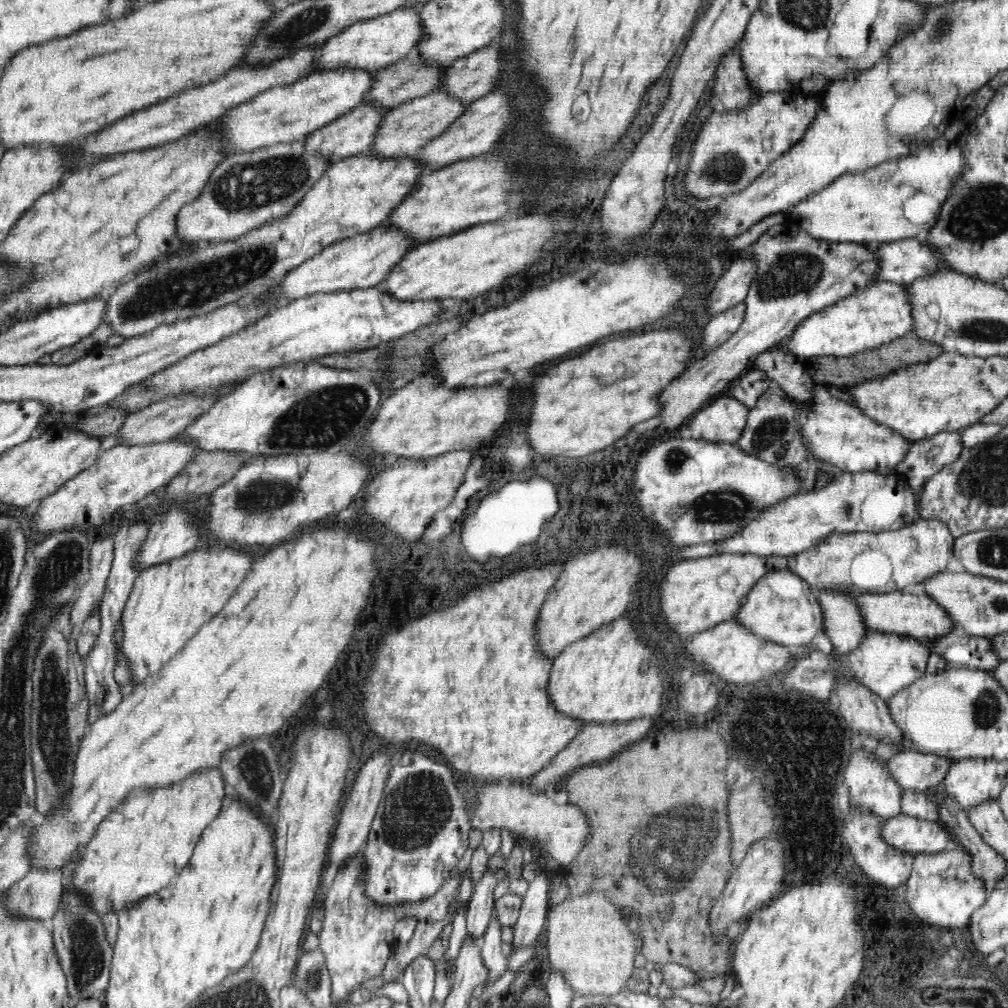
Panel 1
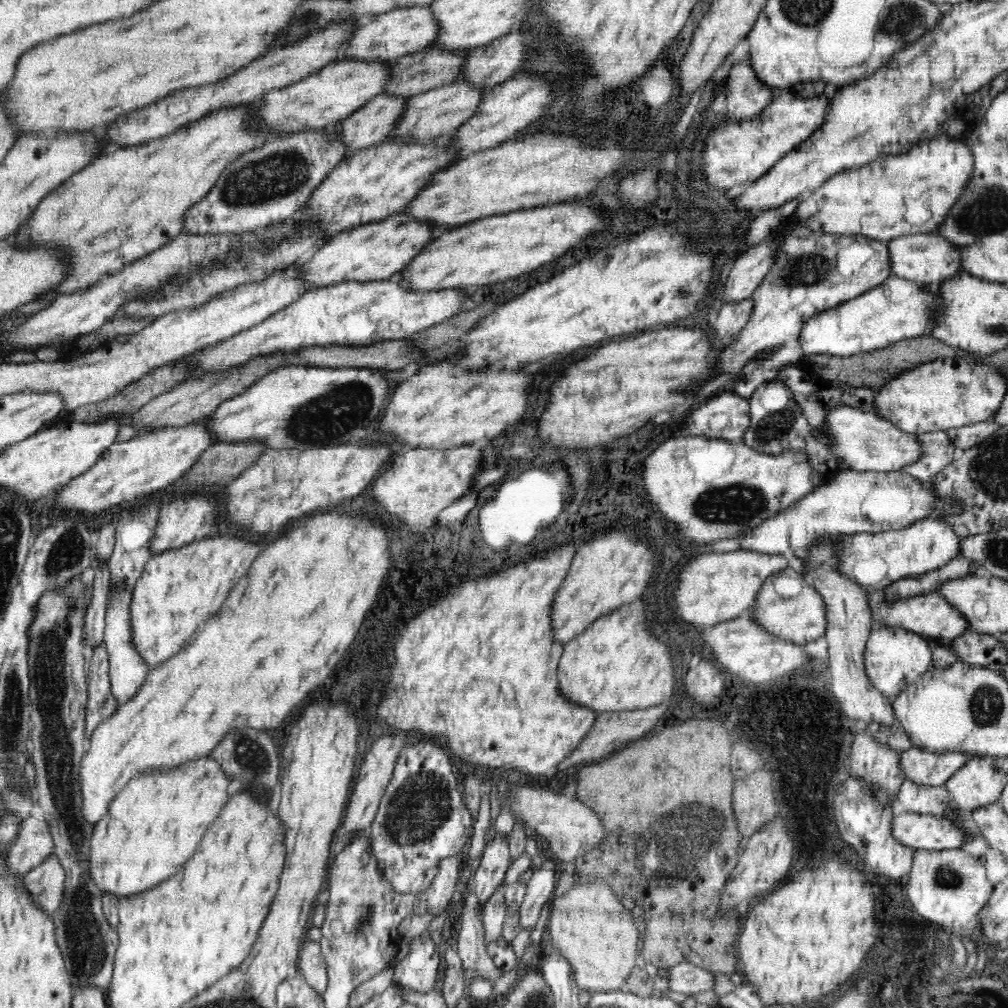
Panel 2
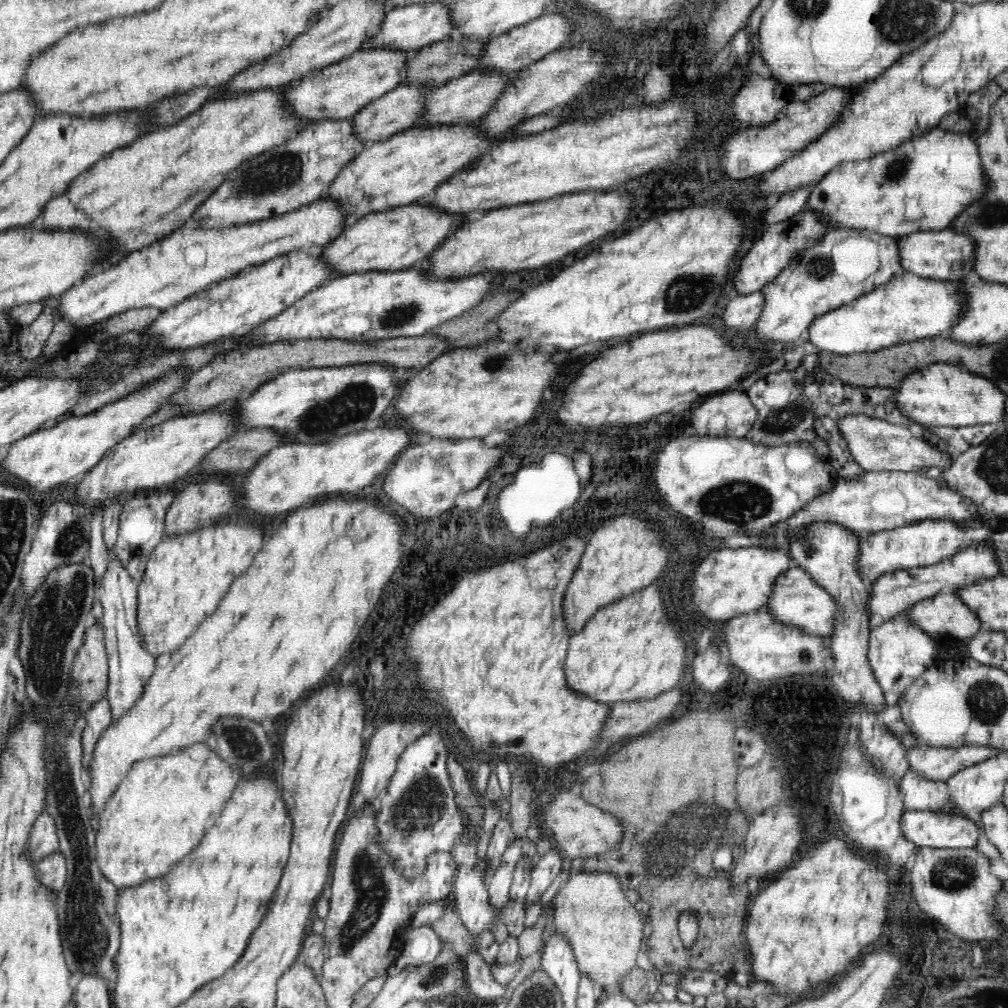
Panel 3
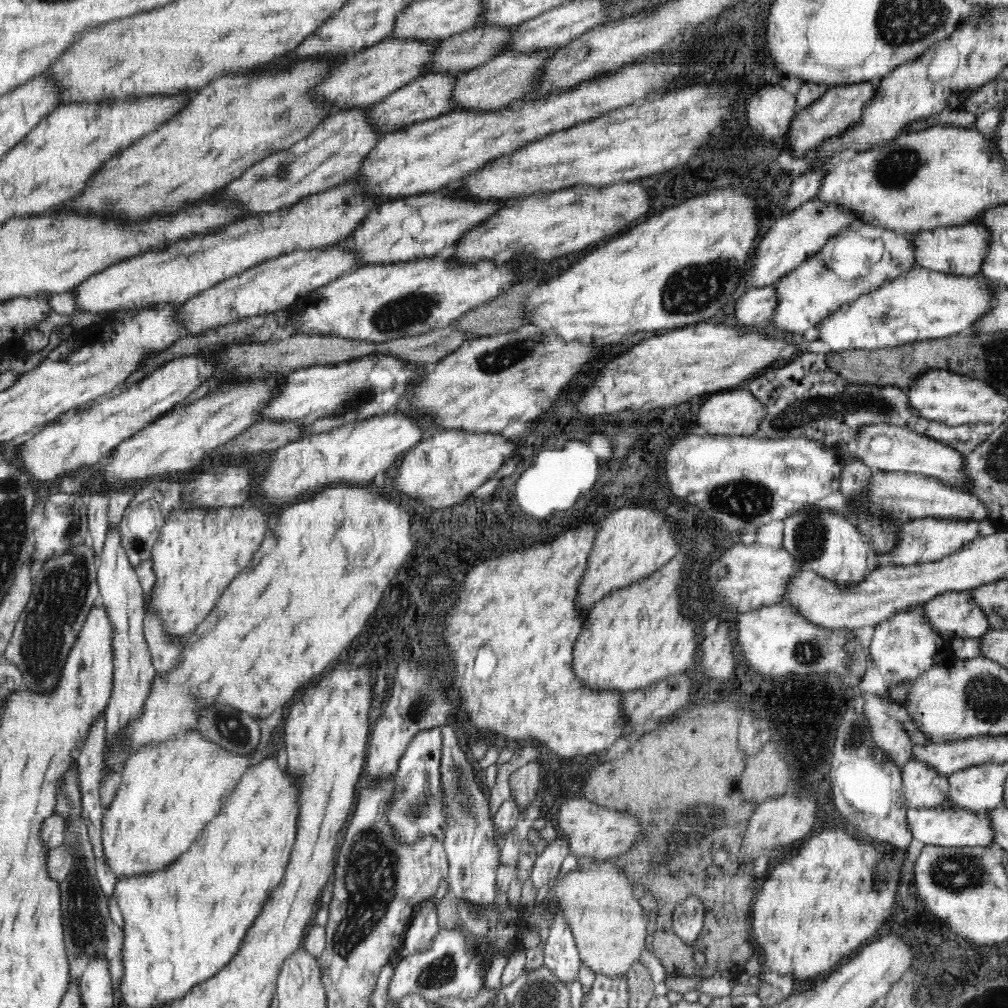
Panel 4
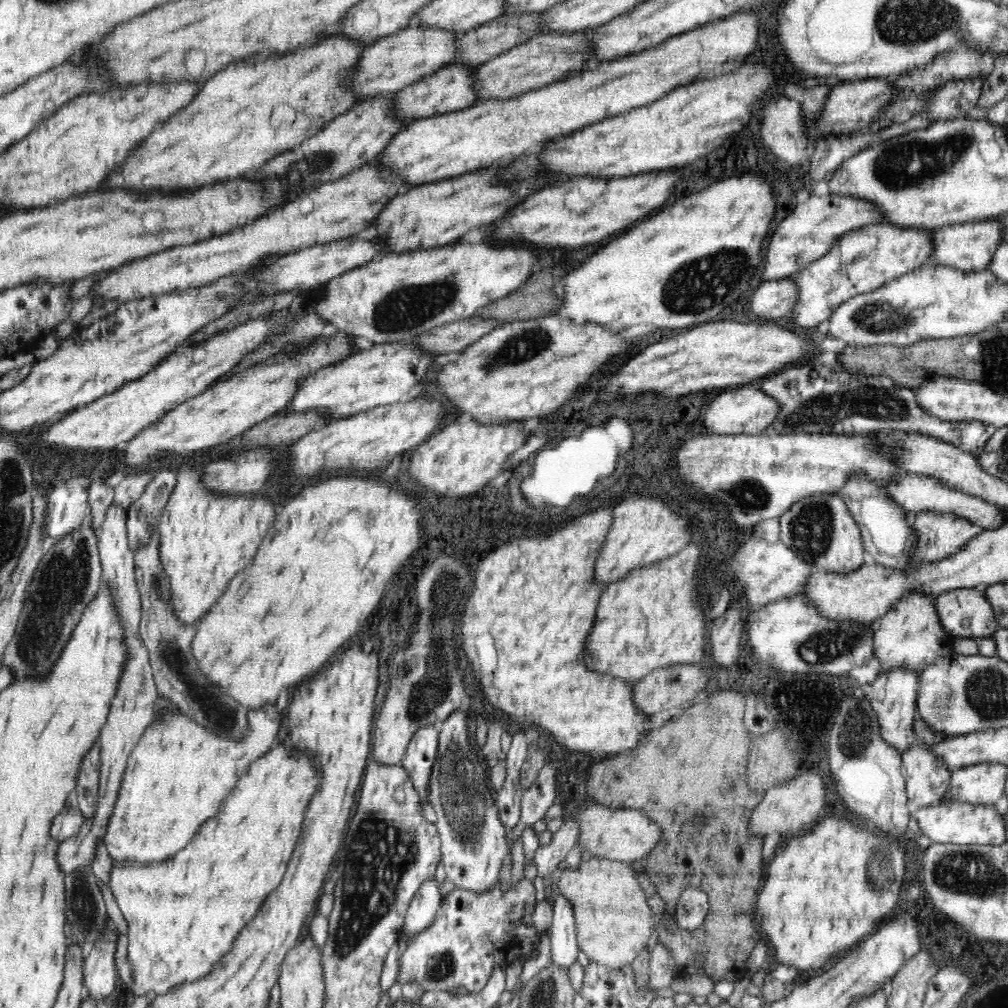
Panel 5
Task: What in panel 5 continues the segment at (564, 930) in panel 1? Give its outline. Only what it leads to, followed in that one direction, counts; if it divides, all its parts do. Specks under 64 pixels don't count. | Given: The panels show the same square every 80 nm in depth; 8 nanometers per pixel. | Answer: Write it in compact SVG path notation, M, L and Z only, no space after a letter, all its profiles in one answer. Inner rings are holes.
M594 856L586 862L581 861L578 869L564 869L558 878L557 886L560 890L559 896L564 896L570 901L571 912L574 913L577 943L588 959L611 971L632 964L638 952L646 946L653 930L652 910L634 870L624 862Z

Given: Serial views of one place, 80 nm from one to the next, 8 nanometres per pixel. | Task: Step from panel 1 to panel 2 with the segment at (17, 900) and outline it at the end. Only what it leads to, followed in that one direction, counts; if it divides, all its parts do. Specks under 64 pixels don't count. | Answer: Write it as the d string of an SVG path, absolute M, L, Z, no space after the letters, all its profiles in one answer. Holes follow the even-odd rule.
M54 854L24 874L22 885L26 887L26 893L30 893L30 900L38 905L38 909L44 909L52 917L63 897L64 880L66 873Z

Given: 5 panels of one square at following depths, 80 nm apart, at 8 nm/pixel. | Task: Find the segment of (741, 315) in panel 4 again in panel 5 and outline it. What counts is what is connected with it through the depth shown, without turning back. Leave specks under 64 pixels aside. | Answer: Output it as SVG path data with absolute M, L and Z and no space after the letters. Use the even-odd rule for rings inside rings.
M781 278L761 282L749 298L750 310L756 321L776 320L786 314L792 299L791 280Z

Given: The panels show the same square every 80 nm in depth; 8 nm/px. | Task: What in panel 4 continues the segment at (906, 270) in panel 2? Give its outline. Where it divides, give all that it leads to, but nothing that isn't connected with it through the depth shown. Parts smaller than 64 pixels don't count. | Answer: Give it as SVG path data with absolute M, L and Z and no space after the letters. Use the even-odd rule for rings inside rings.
M970 222L962 226L938 227L931 231L909 234L908 239L914 243L915 268L922 267L928 271L974 276L980 273L983 259L986 258L990 233L986 232L982 225Z

